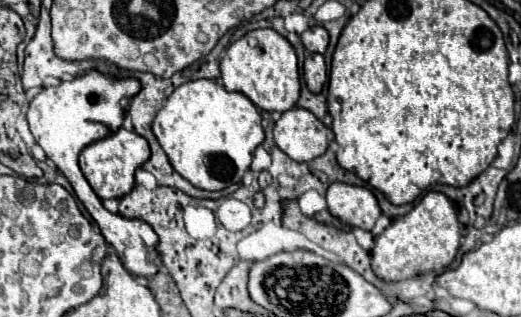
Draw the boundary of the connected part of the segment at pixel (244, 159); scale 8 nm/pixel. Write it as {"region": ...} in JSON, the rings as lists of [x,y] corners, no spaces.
{"region":[[[194,80],[178,86],[164,108],[156,114],[152,122],[152,132],[158,138],[162,150],[166,152],[172,168],[186,178],[190,184],[202,190],[224,190],[232,184],[242,184],[244,174],[250,170],[254,150],[264,142],[264,128],[260,124],[262,116],[258,108],[240,92],[228,92],[216,80]]]}

